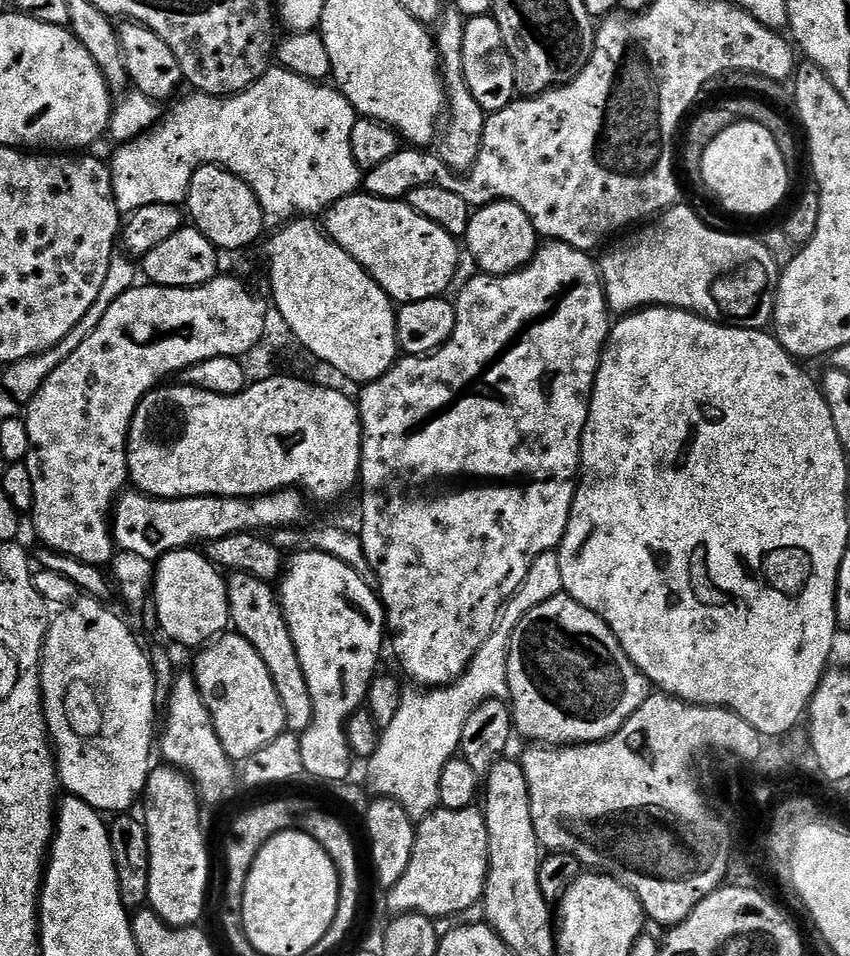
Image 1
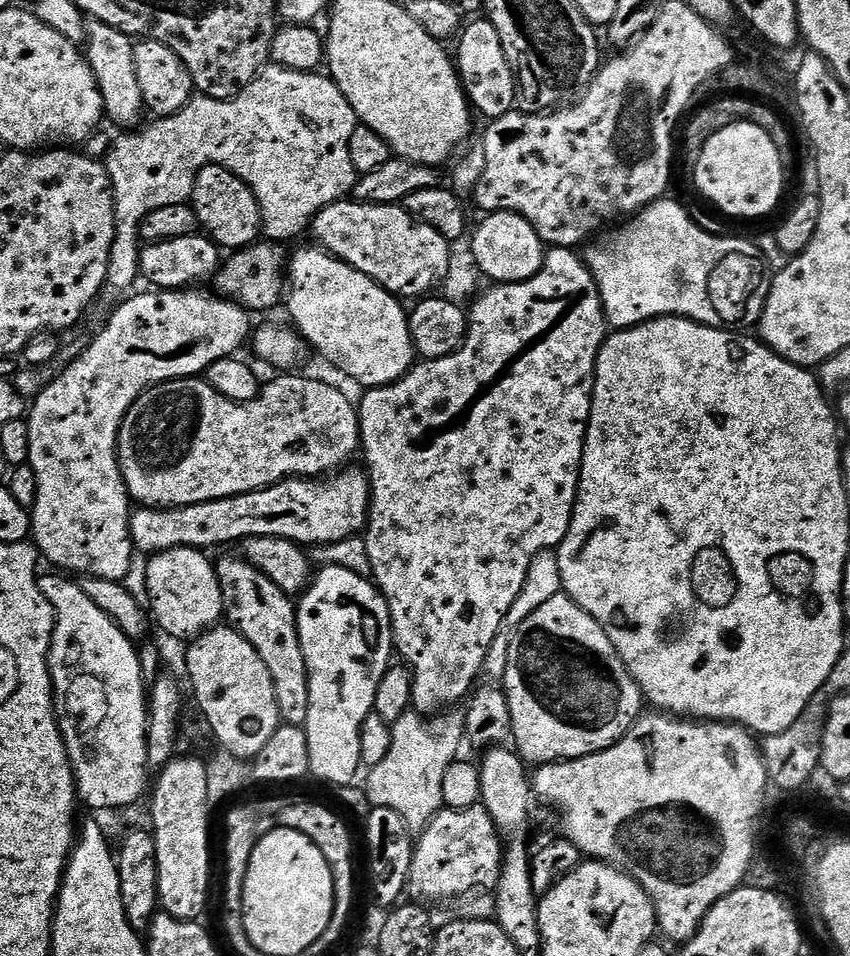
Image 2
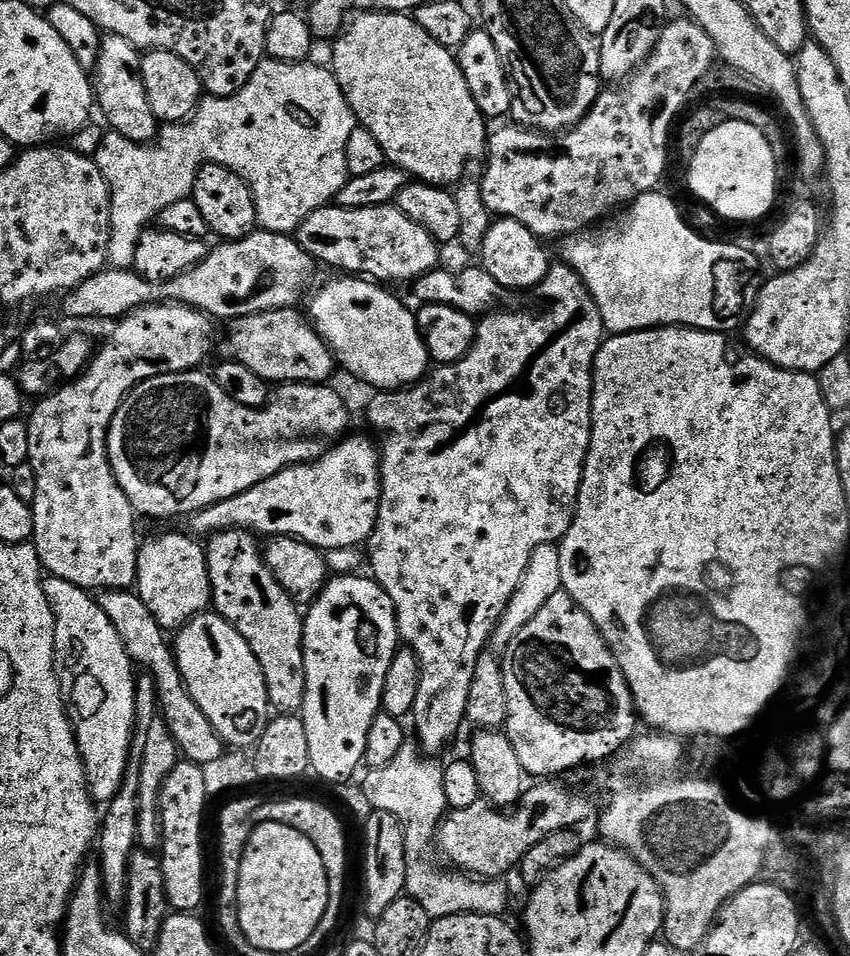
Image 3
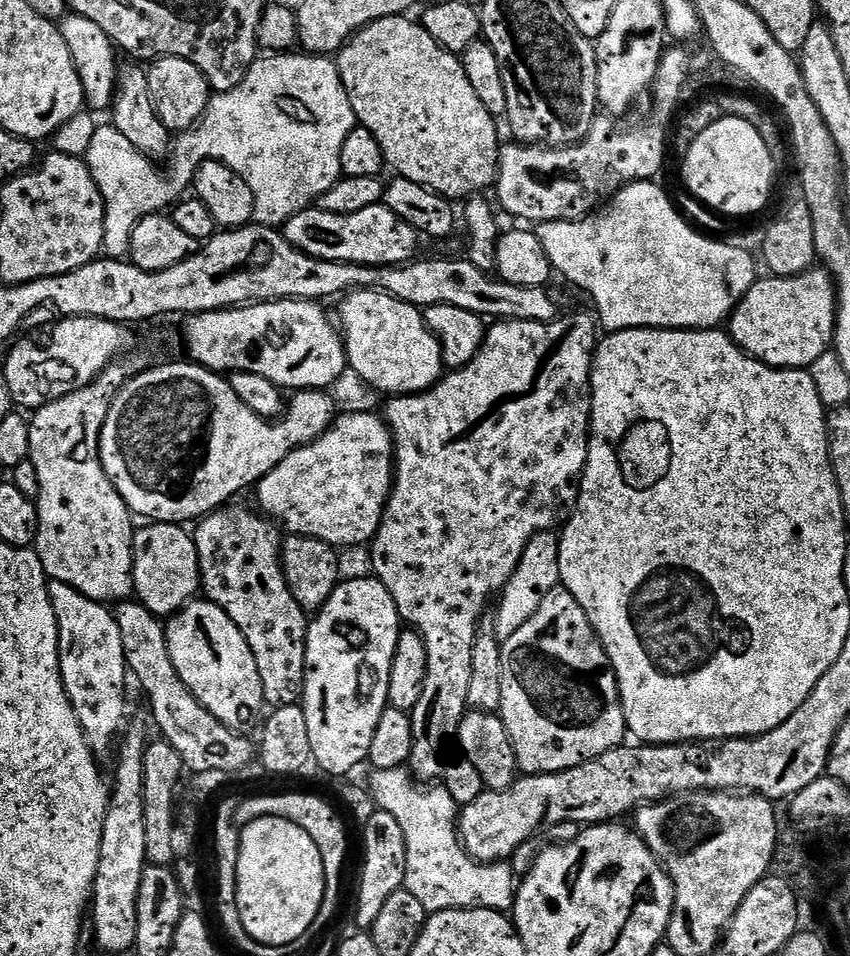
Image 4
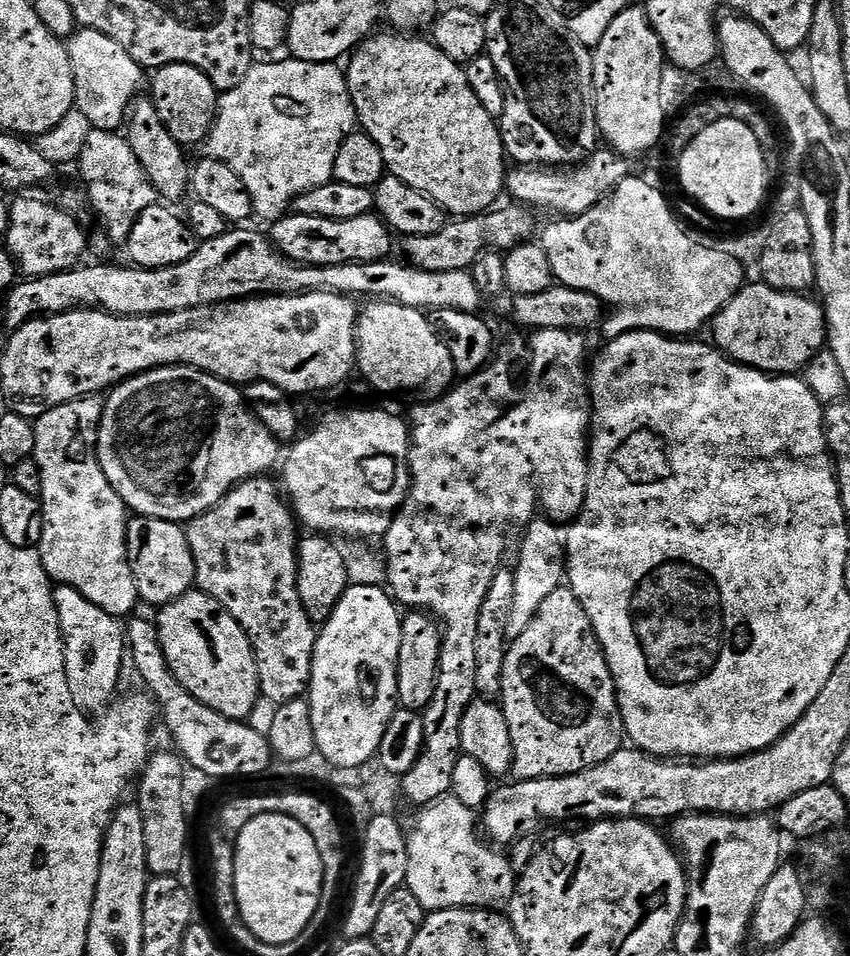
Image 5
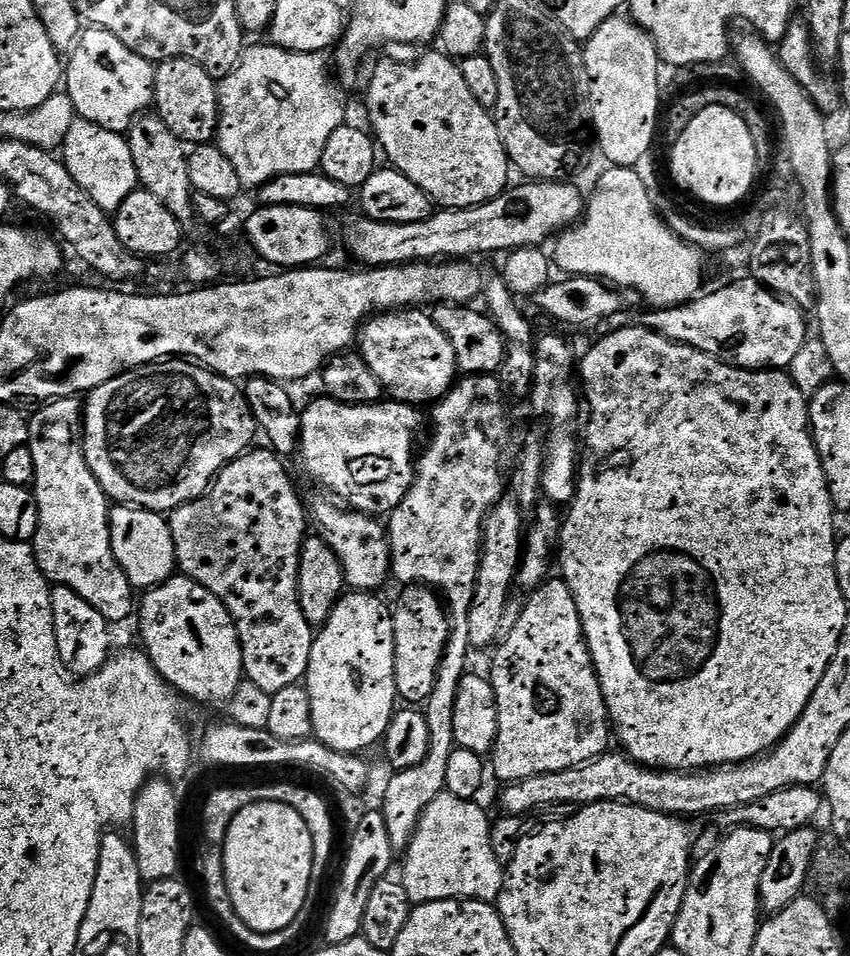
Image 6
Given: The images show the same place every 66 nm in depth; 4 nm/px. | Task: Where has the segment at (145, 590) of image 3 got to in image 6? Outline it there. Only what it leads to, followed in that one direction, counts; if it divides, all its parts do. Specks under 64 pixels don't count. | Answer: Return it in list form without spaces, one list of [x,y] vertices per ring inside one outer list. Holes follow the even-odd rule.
[[[116,506],[109,513],[110,536],[114,556],[133,589],[147,590],[165,584],[177,575],[176,546],[167,519],[159,512],[145,508]]]

